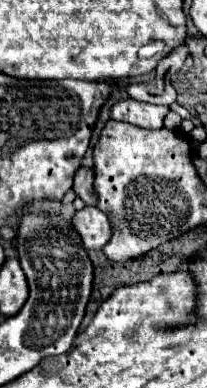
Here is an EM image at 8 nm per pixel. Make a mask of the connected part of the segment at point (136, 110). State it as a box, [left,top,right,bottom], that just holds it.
[111,98,169,130]

